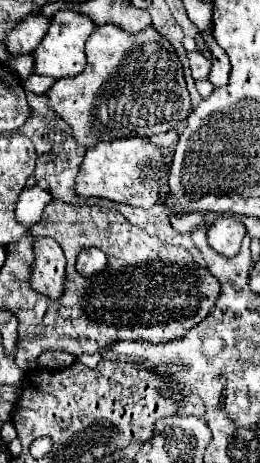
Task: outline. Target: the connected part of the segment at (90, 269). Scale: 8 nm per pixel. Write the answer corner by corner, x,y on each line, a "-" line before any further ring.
96,247
82,249
82,251
78,253
76,267
78,267
78,273
80,273
80,275
92,277
92,275
102,273
102,271
106,269
106,255
104,255
102,251
98,251

